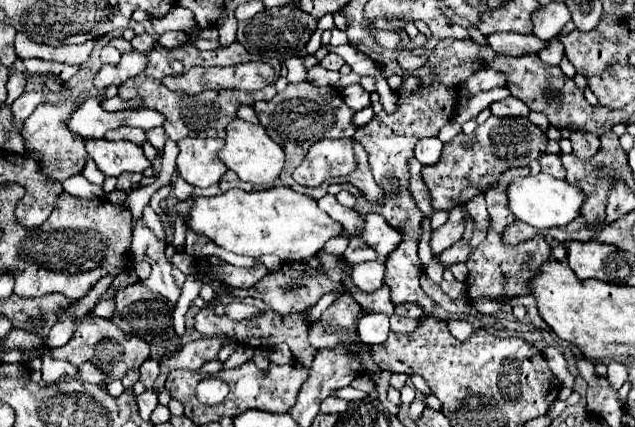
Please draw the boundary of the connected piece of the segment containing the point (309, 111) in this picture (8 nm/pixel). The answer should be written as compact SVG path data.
M296 83L296 85L288 85L282 93L276 93L274 99L270 101L256 101L254 103L256 115L260 119L260 123L264 125L264 129L268 131L268 135L280 143L282 141L282 149L286 153L286 163L284 169L280 173L280 179L284 185L296 189L296 191L304 191L304 187L298 187L298 183L292 179L294 169L300 165L302 157L306 157L310 145L318 139L324 137L352 137L356 133L356 127L352 125L352 119L356 115L356 111L352 111L340 91L336 87L316 87L310 83Z

